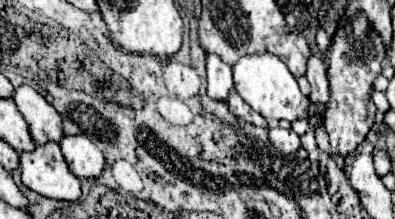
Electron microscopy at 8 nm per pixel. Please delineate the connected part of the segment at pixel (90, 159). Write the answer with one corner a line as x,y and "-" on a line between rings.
65,136
61,150
69,170
79,178
99,178
105,168
103,152
87,136

